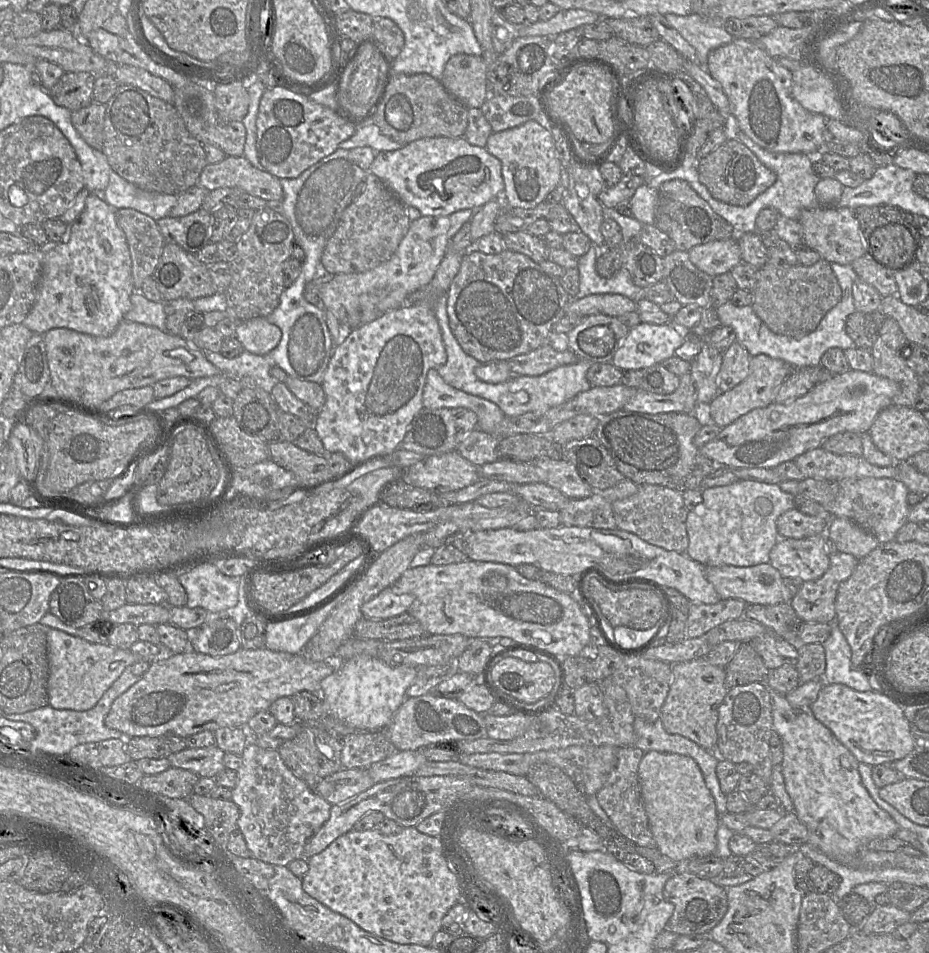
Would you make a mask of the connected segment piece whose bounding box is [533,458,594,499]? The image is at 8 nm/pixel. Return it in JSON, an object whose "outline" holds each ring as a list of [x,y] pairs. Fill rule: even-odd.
{"outline":[[[541,458],[533,462],[547,474],[546,484],[559,490],[569,499],[583,499],[594,491],[579,476],[574,465],[561,459]]]}

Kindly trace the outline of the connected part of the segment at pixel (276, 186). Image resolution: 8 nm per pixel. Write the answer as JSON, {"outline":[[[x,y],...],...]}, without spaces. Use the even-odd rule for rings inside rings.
{"outline":[[[226,156],[216,164],[207,164],[198,185],[208,191],[218,188],[240,188],[265,201],[282,201],[284,193],[280,179],[257,169],[243,156]]]}

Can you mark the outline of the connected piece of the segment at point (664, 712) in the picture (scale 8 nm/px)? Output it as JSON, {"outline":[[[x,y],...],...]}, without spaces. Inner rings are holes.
{"outline":[[[705,658],[673,665],[670,690],[660,712],[665,731],[714,751],[718,741],[718,708],[727,694],[725,679],[725,668],[712,665]]]}

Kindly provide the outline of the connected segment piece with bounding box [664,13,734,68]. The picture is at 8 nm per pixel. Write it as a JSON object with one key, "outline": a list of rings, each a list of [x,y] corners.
{"outline":[[[668,13],[664,16],[682,37],[694,47],[698,63],[705,68],[709,52],[731,43],[734,39],[722,26],[722,22],[704,18],[696,13],[685,16]]]}

